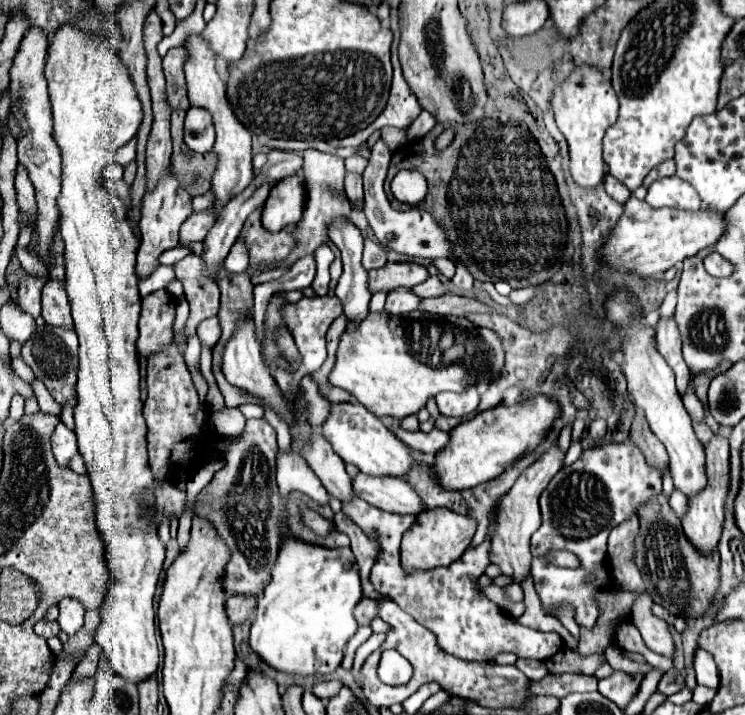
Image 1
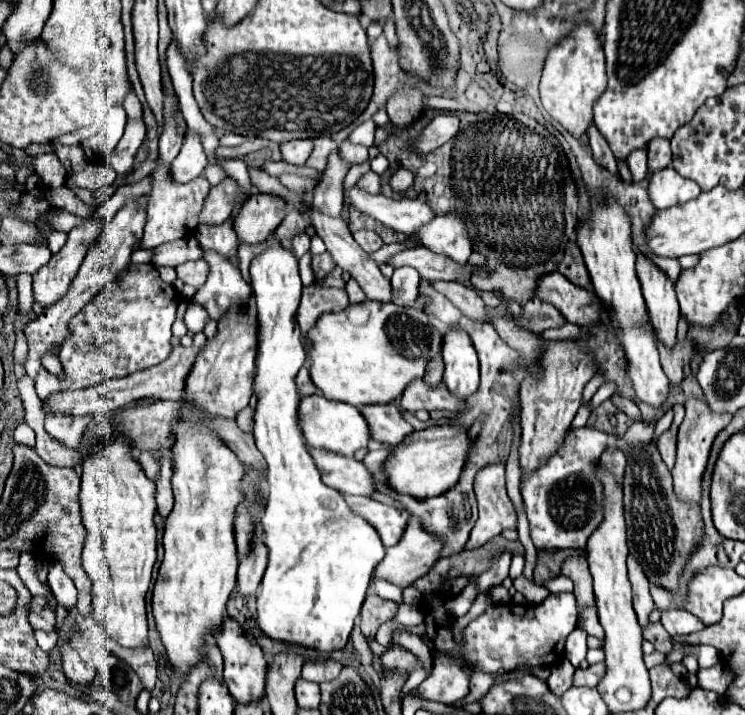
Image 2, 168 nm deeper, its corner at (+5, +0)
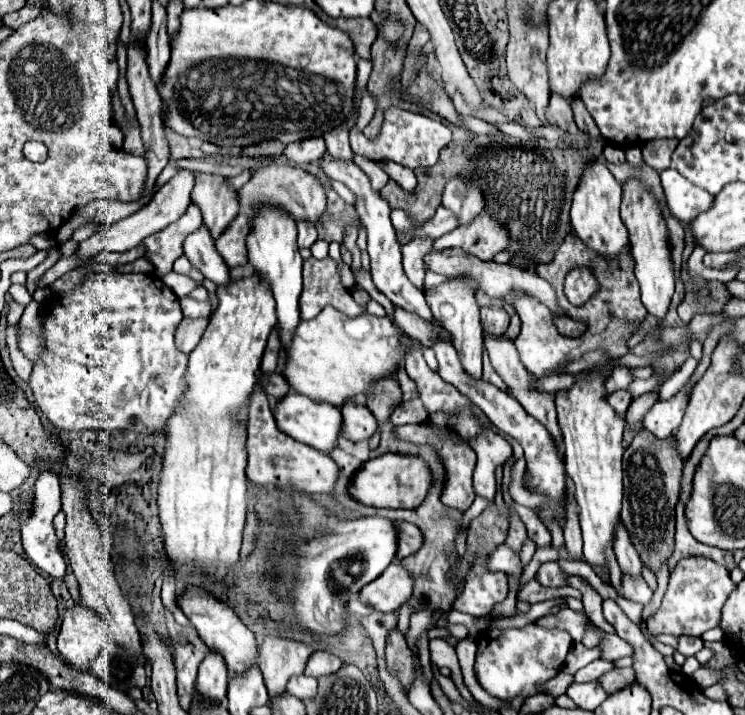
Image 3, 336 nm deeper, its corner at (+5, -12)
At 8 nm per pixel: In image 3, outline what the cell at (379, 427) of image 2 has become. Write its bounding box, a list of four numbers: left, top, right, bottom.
[343,400,377,442]

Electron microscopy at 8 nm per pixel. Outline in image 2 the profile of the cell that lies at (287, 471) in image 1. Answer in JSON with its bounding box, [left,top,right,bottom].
[251,244,383,652]

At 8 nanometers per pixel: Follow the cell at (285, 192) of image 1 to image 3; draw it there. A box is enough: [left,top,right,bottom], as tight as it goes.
[215,214,253,268]

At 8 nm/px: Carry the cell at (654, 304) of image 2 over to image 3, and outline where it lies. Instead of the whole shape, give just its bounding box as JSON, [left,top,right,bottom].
[621,180,673,322]

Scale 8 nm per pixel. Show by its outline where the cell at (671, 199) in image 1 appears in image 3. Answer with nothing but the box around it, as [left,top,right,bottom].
[661,168,713,224]

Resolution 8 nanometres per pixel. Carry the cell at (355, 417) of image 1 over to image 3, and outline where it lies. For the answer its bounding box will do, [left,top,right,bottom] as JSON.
[277,394,343,452]

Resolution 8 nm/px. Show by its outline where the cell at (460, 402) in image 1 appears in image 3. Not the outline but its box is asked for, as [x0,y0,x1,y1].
[427,278,483,380]

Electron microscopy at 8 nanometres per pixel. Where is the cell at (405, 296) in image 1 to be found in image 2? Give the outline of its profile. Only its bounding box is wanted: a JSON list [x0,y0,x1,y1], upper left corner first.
[391,266,419,302]

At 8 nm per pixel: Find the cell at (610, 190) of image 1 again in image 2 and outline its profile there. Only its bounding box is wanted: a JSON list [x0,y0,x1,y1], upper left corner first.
[587,124,617,172]

